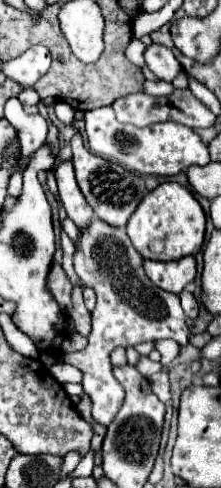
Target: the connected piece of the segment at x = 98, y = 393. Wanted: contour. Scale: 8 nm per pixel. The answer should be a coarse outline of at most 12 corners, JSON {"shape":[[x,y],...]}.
{"shape":[[92,219],[74,271],[96,291],[82,371],[92,417],[124,401],[110,353],[188,345],[180,297],[142,269],[126,229]]}

